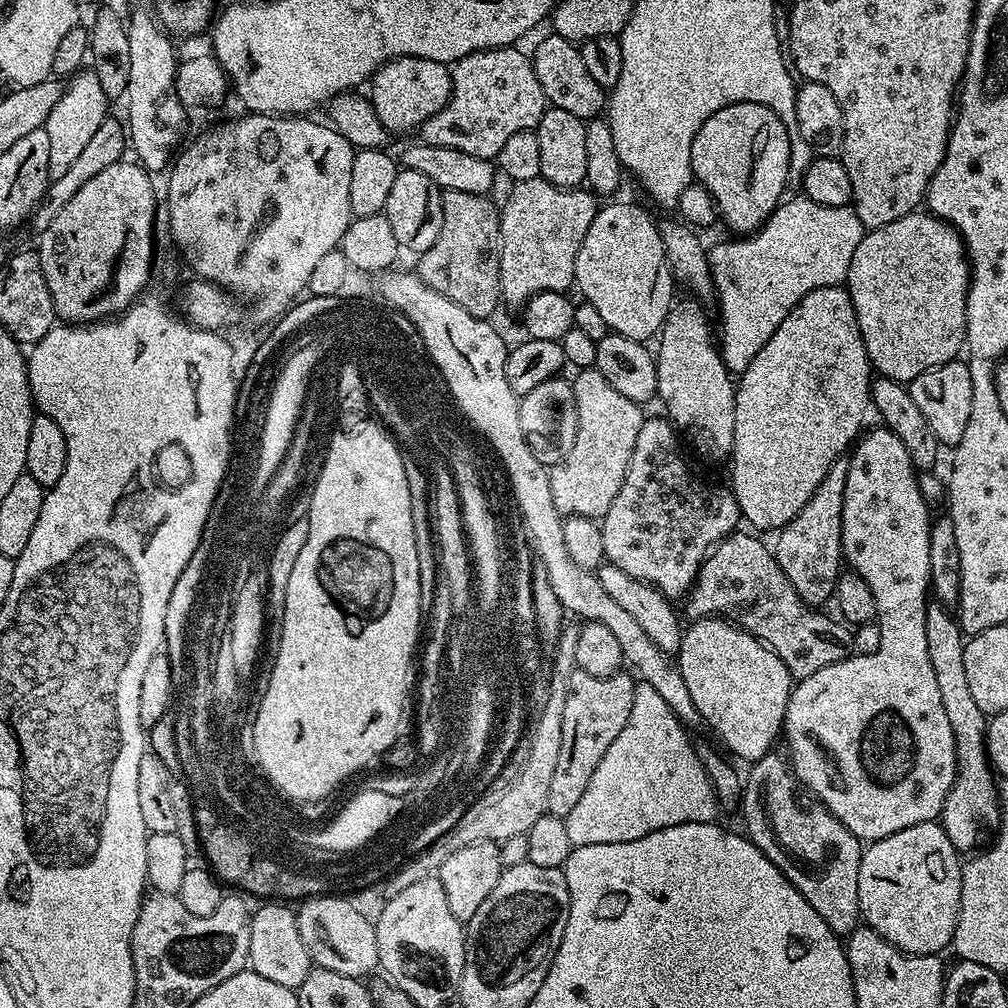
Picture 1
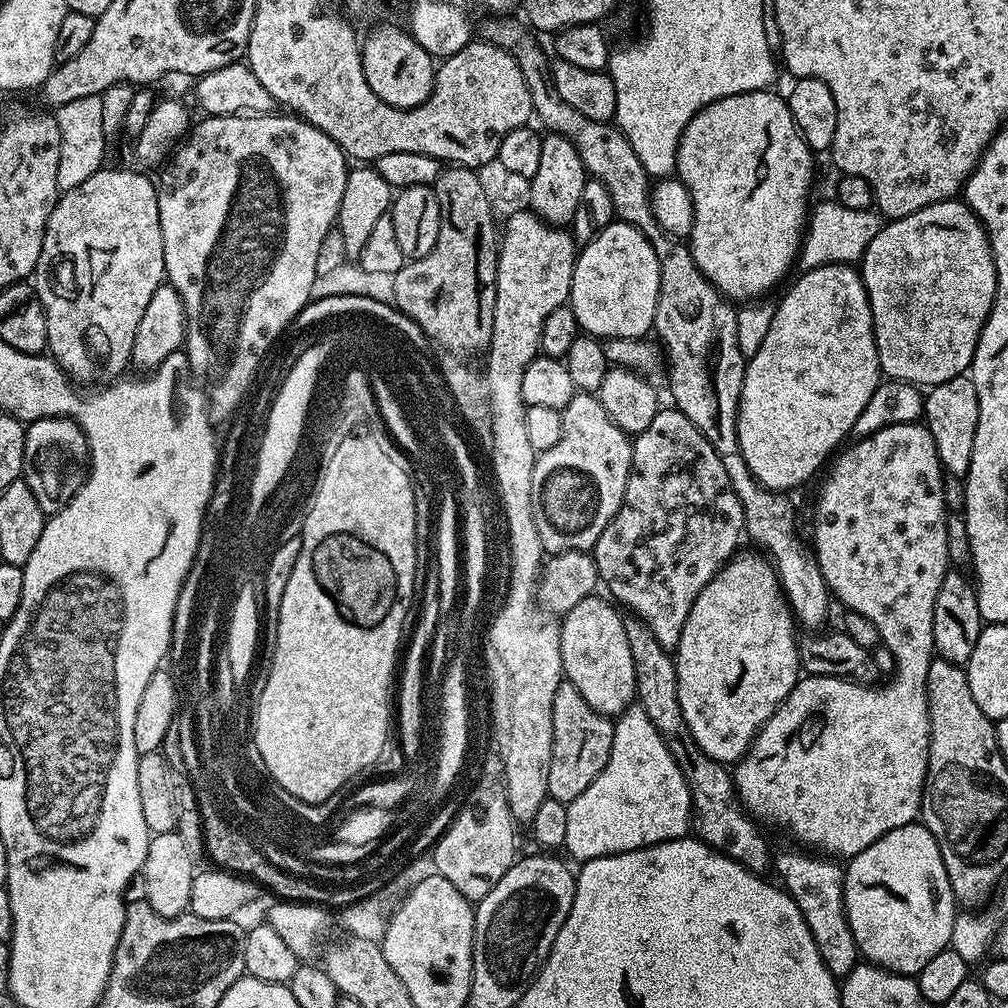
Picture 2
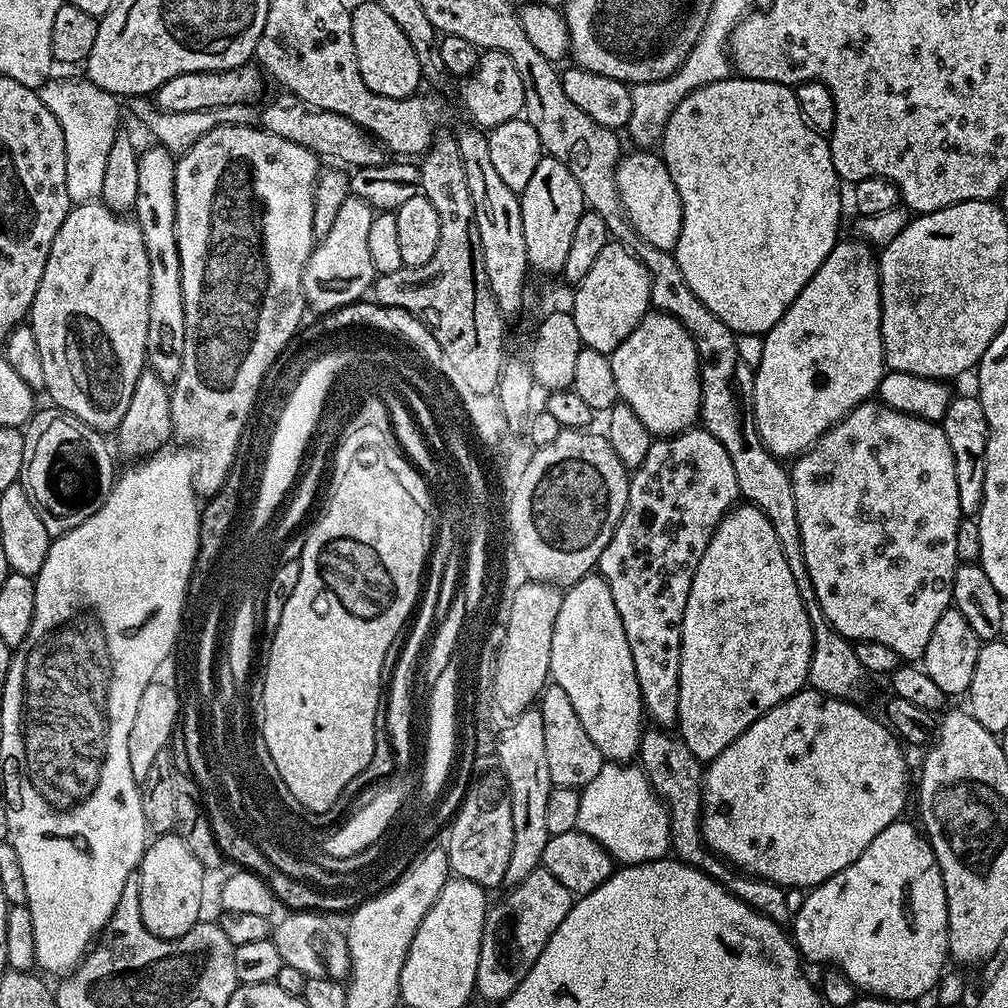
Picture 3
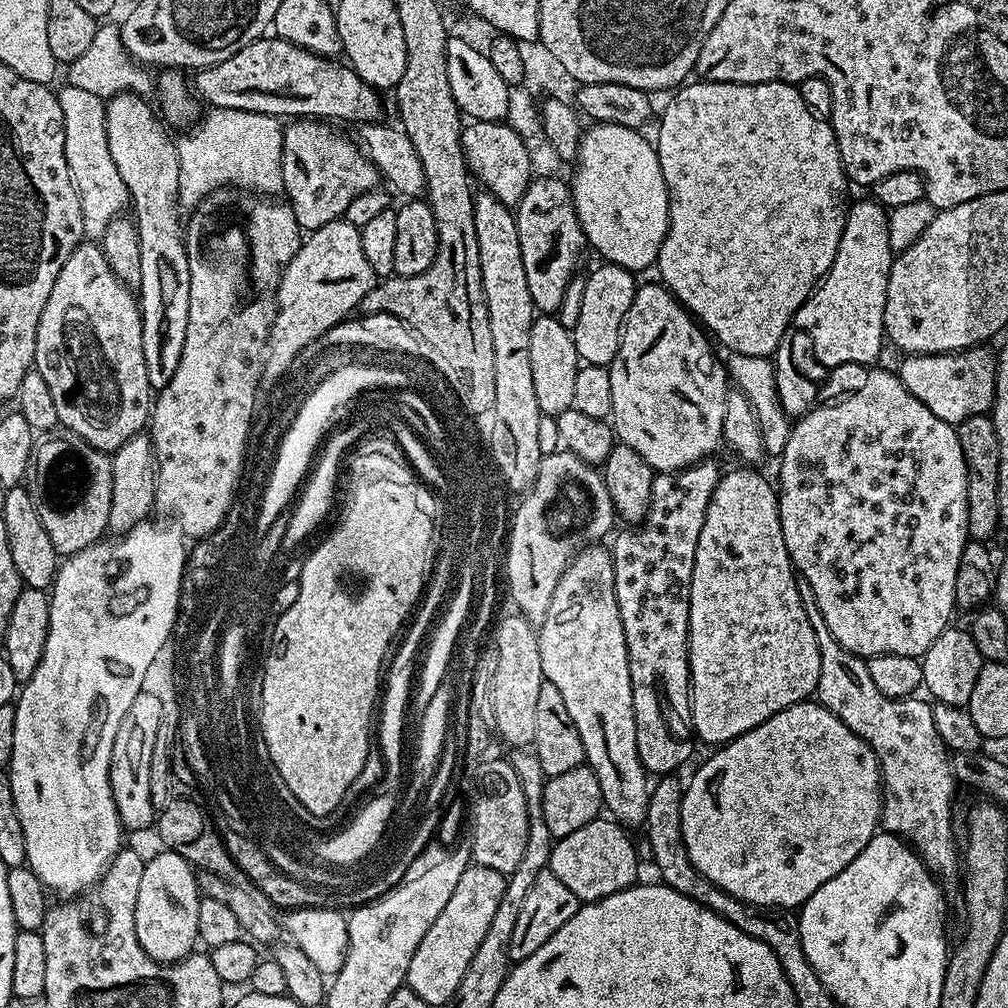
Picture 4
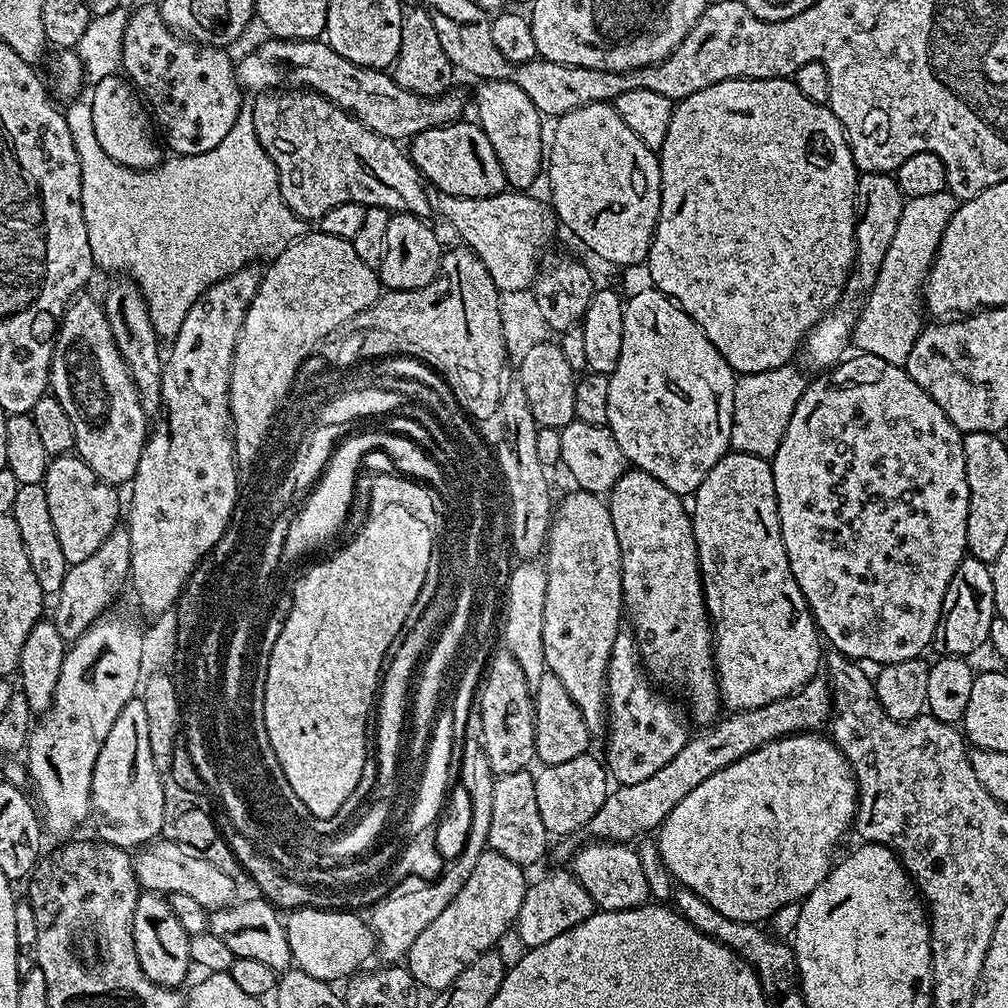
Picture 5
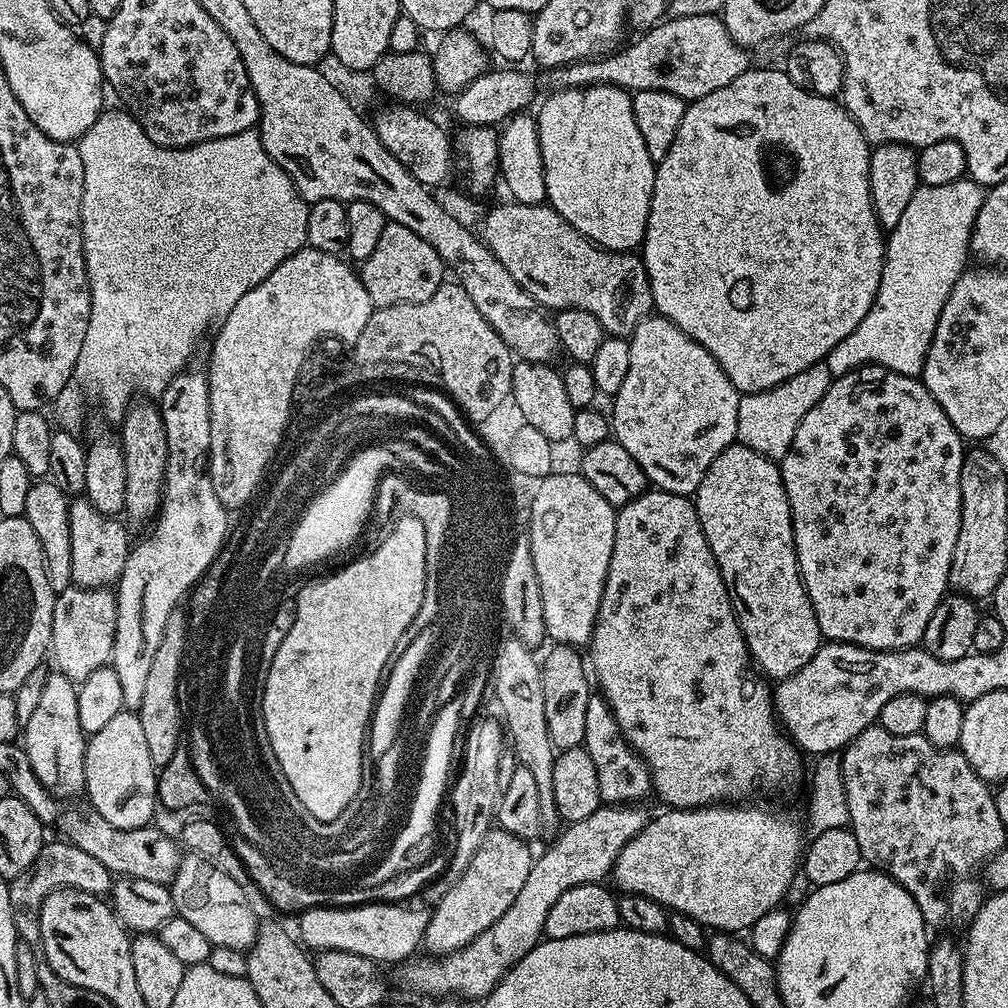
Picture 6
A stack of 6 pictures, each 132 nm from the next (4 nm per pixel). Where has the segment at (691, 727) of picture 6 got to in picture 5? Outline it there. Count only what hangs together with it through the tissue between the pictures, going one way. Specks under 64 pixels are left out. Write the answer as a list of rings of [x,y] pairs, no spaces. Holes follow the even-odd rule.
[[[626,470],[606,496],[610,522],[614,522],[614,534],[618,534],[624,612],[627,623],[628,620],[632,623],[630,631],[636,637],[640,663],[657,685],[684,684],[684,696],[688,699],[687,711],[690,716],[692,711],[691,719],[696,719],[700,726],[708,726],[721,715],[722,705],[716,686],[712,622],[708,619],[704,587],[700,581],[700,563],[692,517],[683,502],[685,501],[680,494],[668,489],[658,478],[639,470]]]

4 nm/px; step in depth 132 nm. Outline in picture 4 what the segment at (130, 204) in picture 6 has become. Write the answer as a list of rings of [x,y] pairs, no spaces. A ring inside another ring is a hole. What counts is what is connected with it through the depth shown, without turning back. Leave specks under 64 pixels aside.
[[[63,85],[57,91],[62,108],[63,128],[66,134],[66,160],[70,166],[72,180],[82,202],[84,234],[89,241],[96,242],[104,235],[110,222],[129,207],[128,188],[116,168],[108,150],[105,132],[105,99],[81,88]],[[212,108],[203,113],[191,132],[179,137],[184,141],[184,195],[179,203],[185,209],[195,209],[211,192],[225,186],[239,186],[268,198],[283,193],[284,128],[277,117],[250,110]]]

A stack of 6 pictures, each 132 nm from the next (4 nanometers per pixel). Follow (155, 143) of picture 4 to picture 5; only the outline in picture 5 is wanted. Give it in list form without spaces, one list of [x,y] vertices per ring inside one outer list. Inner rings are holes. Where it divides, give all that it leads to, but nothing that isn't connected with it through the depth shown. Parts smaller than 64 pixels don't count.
[[[115,74],[93,83],[91,89],[88,103],[92,112],[94,136],[107,156],[136,171],[148,171],[161,163],[162,155],[160,156],[159,148],[154,146],[150,134],[150,114],[131,83],[123,75]]]

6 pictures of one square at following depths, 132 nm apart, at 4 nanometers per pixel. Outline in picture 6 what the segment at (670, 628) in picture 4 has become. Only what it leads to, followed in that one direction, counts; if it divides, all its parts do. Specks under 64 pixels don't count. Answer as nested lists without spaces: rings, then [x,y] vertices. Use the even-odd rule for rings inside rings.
[[[589,695],[586,702],[586,734],[582,747],[594,762],[594,770],[598,773],[598,794],[605,805],[632,806],[652,792],[652,775],[643,758],[620,732],[618,722],[603,695]]]

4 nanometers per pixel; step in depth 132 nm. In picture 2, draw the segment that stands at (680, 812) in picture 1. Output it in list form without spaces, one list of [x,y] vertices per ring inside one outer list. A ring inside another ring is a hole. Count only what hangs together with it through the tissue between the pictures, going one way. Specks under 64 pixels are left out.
[[[639,706],[628,708],[615,721],[612,749],[606,766],[598,774],[598,778],[594,778],[594,782],[590,782],[590,786],[586,786],[586,790],[582,790],[582,794],[578,794],[578,798],[574,798],[567,805],[566,842],[563,851],[569,852],[576,862],[649,848],[652,844],[661,844],[667,840],[677,840],[689,835],[694,824],[688,780],[682,774],[678,762],[674,762],[662,734],[658,734],[646,710]]]

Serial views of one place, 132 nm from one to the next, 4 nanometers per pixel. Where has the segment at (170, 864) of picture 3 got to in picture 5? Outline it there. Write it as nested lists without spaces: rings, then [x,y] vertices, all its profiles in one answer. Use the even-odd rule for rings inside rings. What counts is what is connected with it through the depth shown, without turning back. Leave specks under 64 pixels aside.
[[[144,892],[138,898],[134,910],[134,950],[138,954],[138,966],[152,984],[163,988],[179,989],[188,976],[192,964],[189,935],[182,930],[182,922],[174,914],[171,903],[159,892]]]

